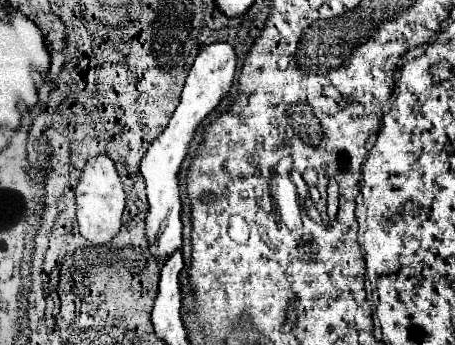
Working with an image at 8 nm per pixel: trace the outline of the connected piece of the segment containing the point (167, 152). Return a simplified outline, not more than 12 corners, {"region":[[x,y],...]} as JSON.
{"region":[[206,46],[140,162],[156,260],[182,246],[178,170],[228,94],[236,52]]}

